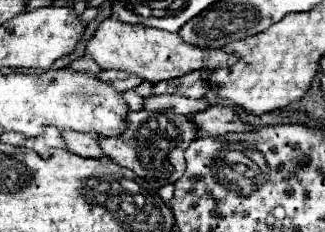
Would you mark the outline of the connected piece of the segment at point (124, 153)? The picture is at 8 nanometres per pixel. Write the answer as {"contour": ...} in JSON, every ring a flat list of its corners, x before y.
{"contour":[[140,110,126,116,126,132,122,132,122,136,98,136,98,146,104,156,124,168,130,168,136,176,154,178,158,180,158,184,174,184,184,172,184,150,194,138,198,138,198,132,188,116,178,116,174,112]]}

